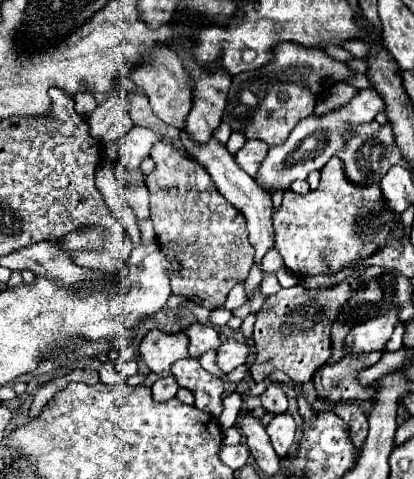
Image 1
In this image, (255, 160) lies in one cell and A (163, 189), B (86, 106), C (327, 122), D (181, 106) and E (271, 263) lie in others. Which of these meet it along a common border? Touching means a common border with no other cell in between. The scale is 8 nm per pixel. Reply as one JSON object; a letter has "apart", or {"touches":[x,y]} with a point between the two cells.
{"A":"apart","B":"apart","C":{"touches":[261,162]},"D":"apart","E":"apart"}

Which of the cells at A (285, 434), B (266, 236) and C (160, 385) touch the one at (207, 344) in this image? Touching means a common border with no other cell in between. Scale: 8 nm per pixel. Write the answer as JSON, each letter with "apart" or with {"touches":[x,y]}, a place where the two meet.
{"A":"apart","B":"apart","C":"apart"}

